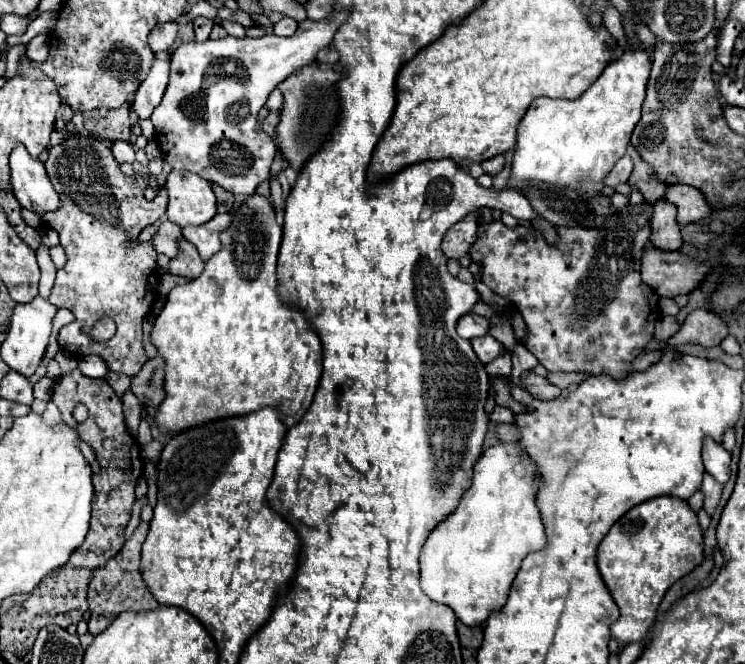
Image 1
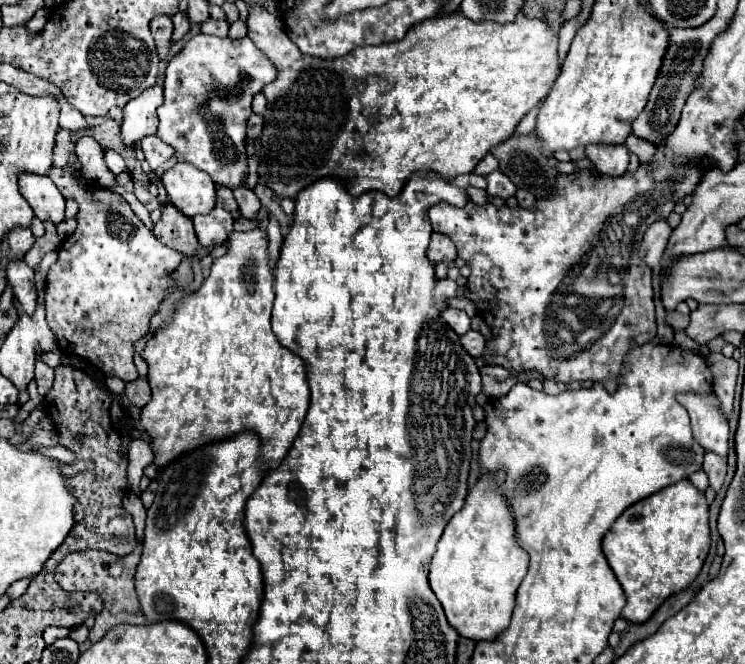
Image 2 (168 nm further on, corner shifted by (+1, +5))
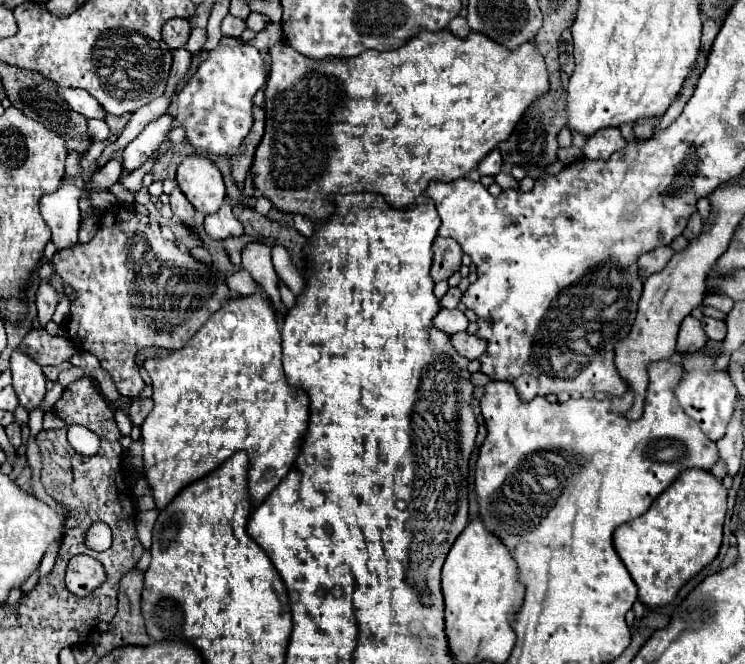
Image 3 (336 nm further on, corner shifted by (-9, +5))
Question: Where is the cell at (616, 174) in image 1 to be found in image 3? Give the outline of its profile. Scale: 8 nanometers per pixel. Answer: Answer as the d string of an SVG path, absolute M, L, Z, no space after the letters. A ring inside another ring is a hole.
M608 128L608 130L598 130L588 138L584 146L584 154L590 160L608 160L614 152L622 152L626 148L626 140L620 136L618 128Z

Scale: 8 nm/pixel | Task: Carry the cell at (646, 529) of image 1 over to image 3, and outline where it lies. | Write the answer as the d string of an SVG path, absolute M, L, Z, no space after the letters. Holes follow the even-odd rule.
M690 468L664 490L642 516L614 530L614 548L638 586L638 600L648 608L670 604L678 590L708 566L722 544L726 488L710 472Z

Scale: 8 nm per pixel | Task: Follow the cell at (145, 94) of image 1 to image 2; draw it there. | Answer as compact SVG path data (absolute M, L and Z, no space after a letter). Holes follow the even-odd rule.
M152 86L124 106L124 124L122 124L124 146L134 148L142 142L142 138L156 134L158 130L156 108L160 104L162 104L162 88Z

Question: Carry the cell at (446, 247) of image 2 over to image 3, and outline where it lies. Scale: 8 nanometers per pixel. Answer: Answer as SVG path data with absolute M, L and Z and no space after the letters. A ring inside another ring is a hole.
M438 236L434 240L434 262L432 262L432 270L430 270L430 276L440 282L440 280L446 280L450 278L452 272L456 272L460 268L460 262L462 262L462 248L460 244L454 240L454 238L442 238Z

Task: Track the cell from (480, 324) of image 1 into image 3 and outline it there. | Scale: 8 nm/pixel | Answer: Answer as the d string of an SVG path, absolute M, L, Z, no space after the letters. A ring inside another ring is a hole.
M442 308L434 318L434 326L444 330L446 334L458 334L458 332L464 332L468 328L468 318L458 308L454 308L454 310Z

